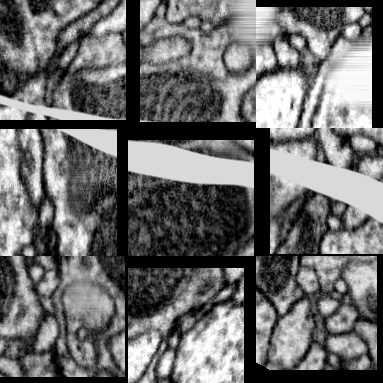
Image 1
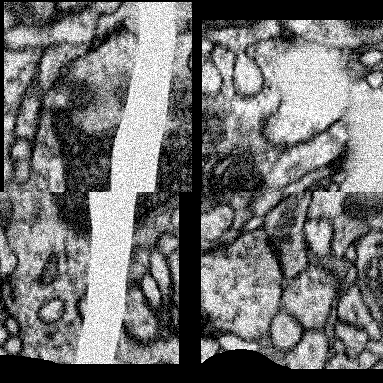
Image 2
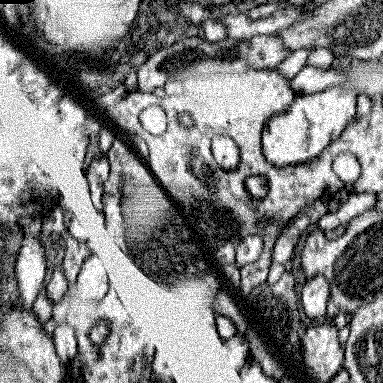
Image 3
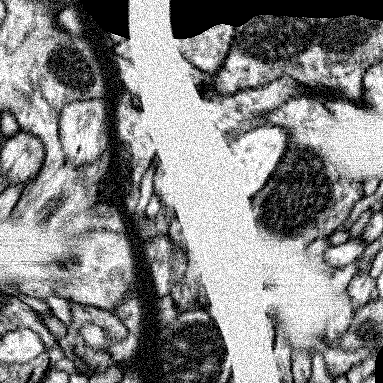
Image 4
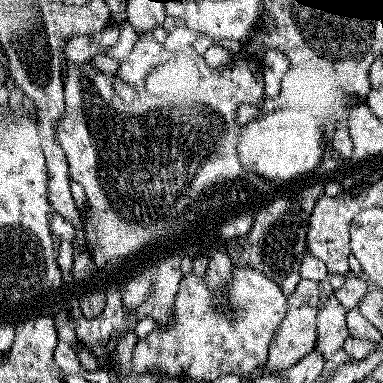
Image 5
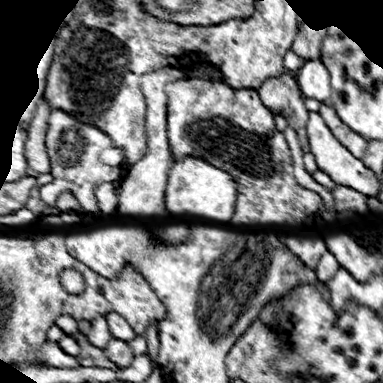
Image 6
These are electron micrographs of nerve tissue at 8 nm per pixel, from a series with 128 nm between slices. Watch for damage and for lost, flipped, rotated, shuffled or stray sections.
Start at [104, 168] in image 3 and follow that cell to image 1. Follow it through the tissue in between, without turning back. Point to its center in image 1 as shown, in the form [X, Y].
[31, 137]

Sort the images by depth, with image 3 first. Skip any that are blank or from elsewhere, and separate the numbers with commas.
3, 2, 1, 5, 4, 6

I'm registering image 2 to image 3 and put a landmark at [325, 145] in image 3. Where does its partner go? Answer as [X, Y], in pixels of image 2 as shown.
[343, 115]

